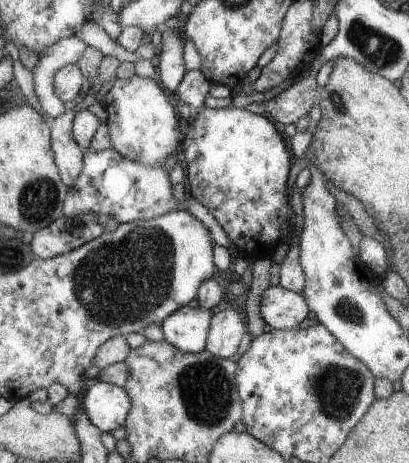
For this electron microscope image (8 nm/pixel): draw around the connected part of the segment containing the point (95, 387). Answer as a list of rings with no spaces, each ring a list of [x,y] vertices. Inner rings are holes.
[[[90,381],[81,394],[82,410],[99,431],[109,433],[122,426],[131,410],[131,399],[123,387]]]

